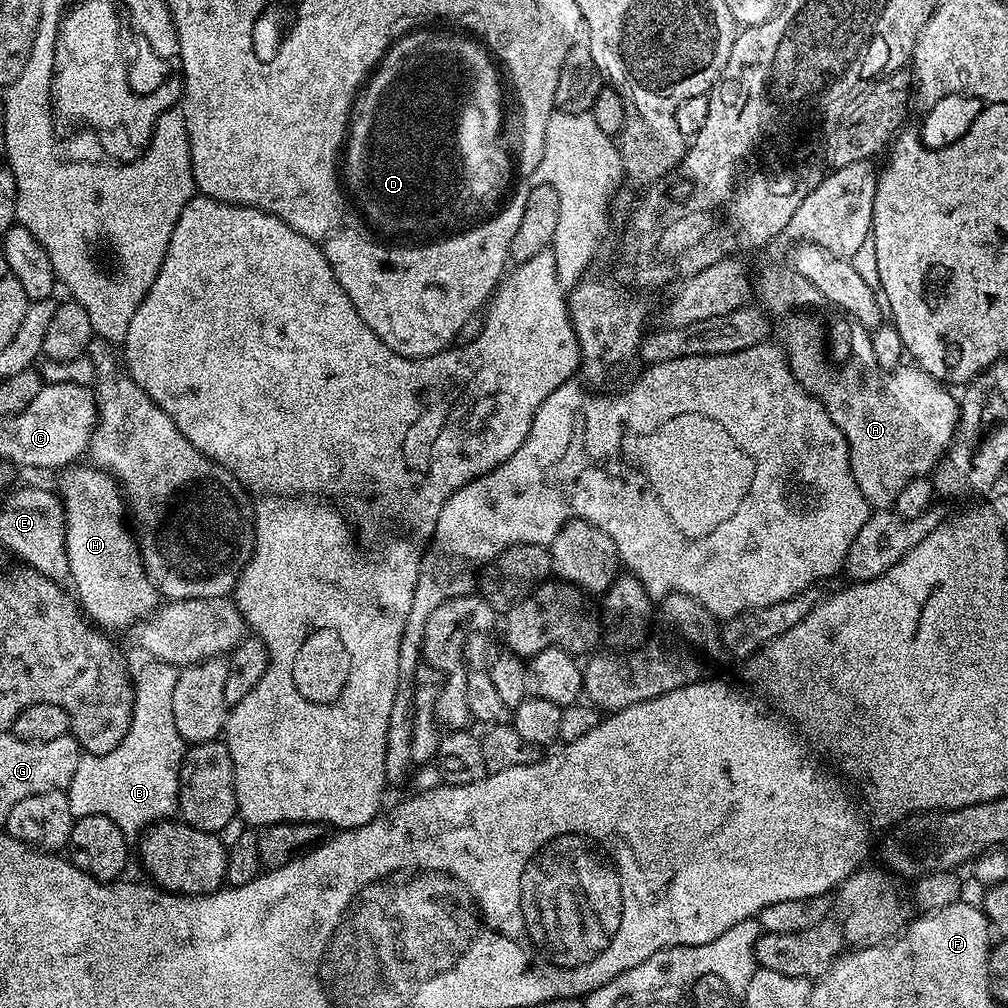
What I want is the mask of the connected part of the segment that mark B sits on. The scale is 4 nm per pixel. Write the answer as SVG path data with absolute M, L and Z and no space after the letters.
M149 659L134 676L134 714L130 730L114 750L101 756L81 755L78 770L66 789L70 802L70 814L74 818L82 816L105 816L110 818L129 838L136 838L151 824L177 815L180 807L180 764L184 761L186 745L174 726L174 682L178 675L175 664Z

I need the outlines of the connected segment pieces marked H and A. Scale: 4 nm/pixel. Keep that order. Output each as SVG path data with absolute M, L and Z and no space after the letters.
M76 462L59 473L58 495L64 502L70 584L76 587L75 599L93 625L104 630L127 630L156 611L158 593L144 570L144 559L126 519L126 501L119 484L110 472L82 463Z
M791 267L762 269L760 277L754 280L754 296L760 299L759 307L770 317L775 335L776 332L780 335L778 344L783 355L784 352L788 355L787 368L804 387L805 393L816 399L826 414L830 414L830 422L842 430L848 443L854 482L858 482L858 490L862 490L868 505L876 510L895 505L902 486L919 476L928 476L952 445L956 424L960 420L957 397L951 396L948 393L951 391L939 380L915 366L901 366L895 372L884 373L878 366L878 358L874 358L869 329L843 314L833 314L831 311L807 312L804 309L819 305L820 293L814 285L806 282L806 278L802 278L802 274L792 271Z

